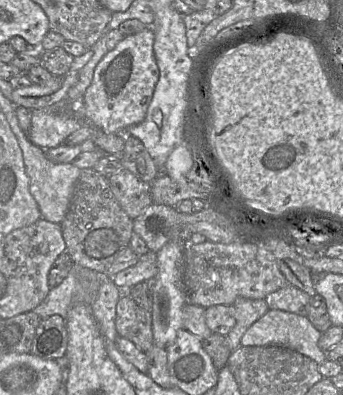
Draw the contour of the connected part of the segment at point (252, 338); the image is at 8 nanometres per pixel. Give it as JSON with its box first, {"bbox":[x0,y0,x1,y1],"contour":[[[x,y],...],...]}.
{"bbox":[241,309,327,365],"contour":[[[269,309],[245,332],[241,339],[241,345],[285,347],[311,358],[320,365],[327,359],[327,352],[319,346],[321,335],[322,332],[314,327],[307,316],[279,309]]]}

